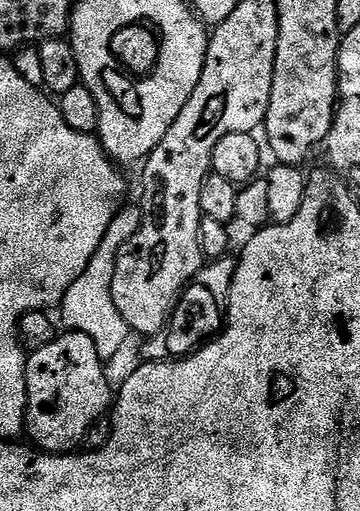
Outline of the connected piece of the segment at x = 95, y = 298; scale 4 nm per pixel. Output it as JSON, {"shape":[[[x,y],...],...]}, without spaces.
{"shape":[[[129,203],[121,208],[120,213],[110,222],[106,236],[98,242],[98,250],[94,250],[94,258],[90,258],[90,266],[82,270],[82,275],[70,290],[66,290],[66,298],[58,306],[58,313],[64,319],[64,328],[86,334],[90,342],[94,342],[94,350],[98,350],[101,360],[111,362],[124,348],[124,343],[130,337],[130,330],[118,314],[118,306],[114,306],[112,283],[114,282],[114,266],[118,258],[118,250],[133,234],[140,229],[144,217],[144,209],[139,203]]]}

